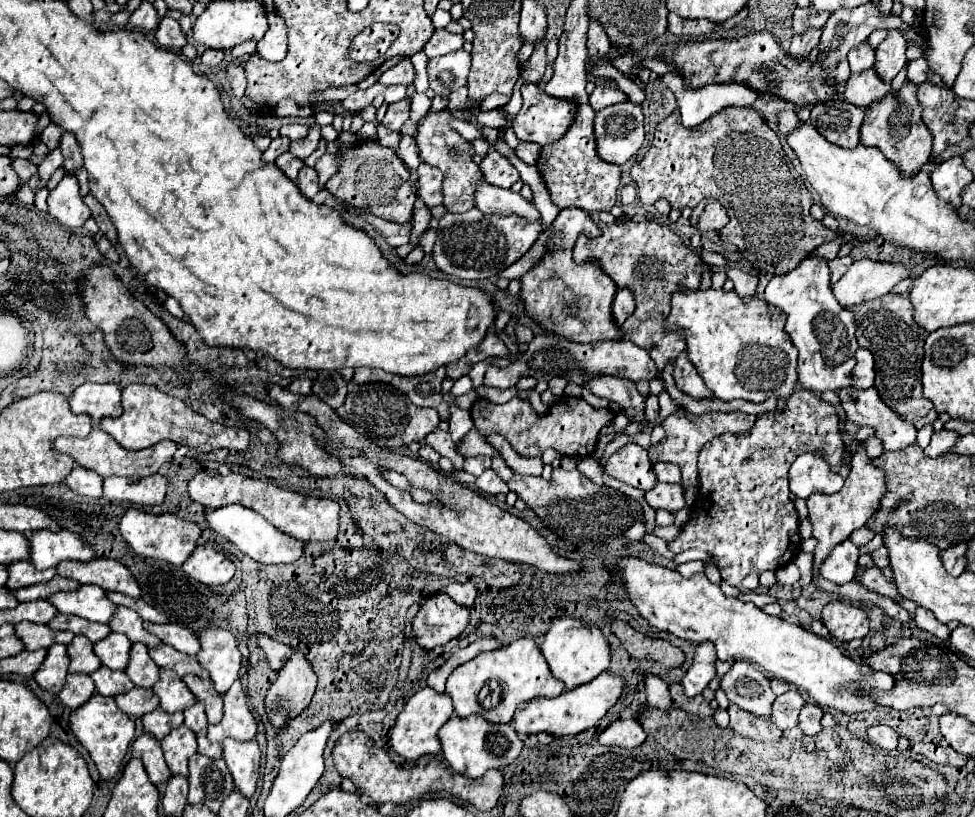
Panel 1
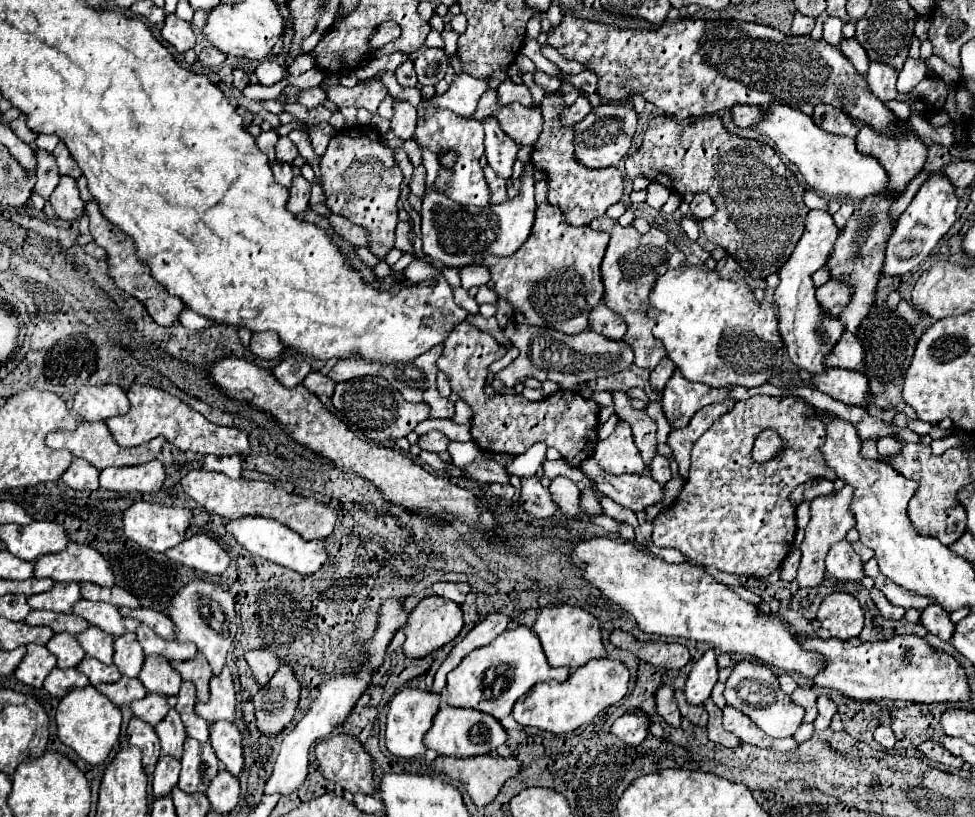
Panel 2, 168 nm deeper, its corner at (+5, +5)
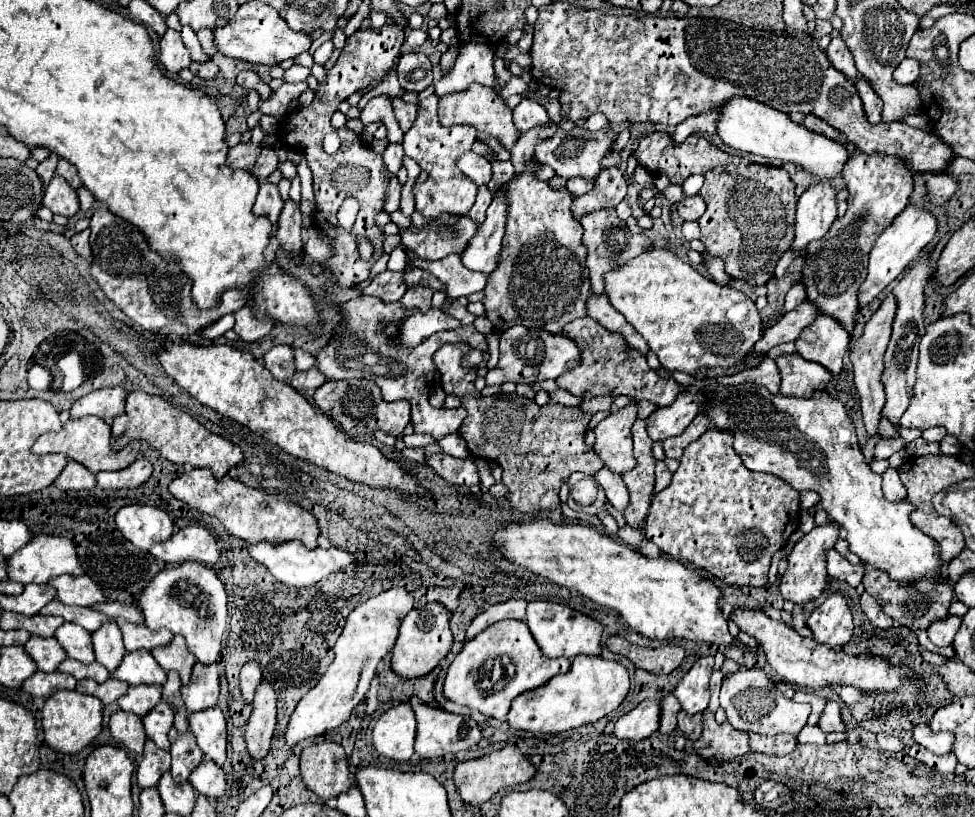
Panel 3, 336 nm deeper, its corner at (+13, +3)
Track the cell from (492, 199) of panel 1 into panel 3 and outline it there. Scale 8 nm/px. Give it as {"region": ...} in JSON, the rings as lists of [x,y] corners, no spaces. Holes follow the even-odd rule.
{"region":[[[436,94],[422,100],[418,104],[418,118],[416,118],[414,126],[404,134],[404,142],[402,142],[404,154],[408,158],[412,158],[428,174],[426,182],[412,186],[416,210],[426,220],[436,220],[444,212],[464,216],[472,208],[476,192],[478,192],[478,186],[468,176],[464,176],[456,166],[456,158],[464,152],[472,150],[472,142],[476,140],[476,130],[470,126],[464,126],[464,124],[446,128],[438,122],[436,110],[438,110],[438,96]]]}

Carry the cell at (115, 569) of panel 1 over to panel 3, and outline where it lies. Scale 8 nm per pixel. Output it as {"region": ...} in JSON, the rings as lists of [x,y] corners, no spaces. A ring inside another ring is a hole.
{"region":[[[38,534],[38,536],[34,536],[34,540],[30,540],[30,544],[20,548],[18,552],[14,552],[14,556],[8,556],[6,562],[8,562],[8,578],[14,582],[20,582],[20,584],[30,584],[30,582],[42,584],[60,574],[72,574],[72,576],[84,574],[84,568],[76,556],[76,544],[62,536]]]}

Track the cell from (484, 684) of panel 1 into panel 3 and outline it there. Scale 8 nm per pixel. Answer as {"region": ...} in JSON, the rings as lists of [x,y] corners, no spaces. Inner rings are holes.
{"region":[[[520,620],[496,622],[468,640],[446,672],[444,696],[456,704],[468,706],[490,718],[504,718],[512,700],[528,690],[544,686],[552,676],[570,670],[568,658],[546,658],[528,626]]]}

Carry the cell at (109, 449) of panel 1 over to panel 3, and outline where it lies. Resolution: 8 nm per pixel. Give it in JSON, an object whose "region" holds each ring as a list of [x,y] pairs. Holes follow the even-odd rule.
{"region":[[[86,416],[86,418],[70,418],[64,428],[60,432],[44,432],[32,446],[32,452],[34,454],[54,454],[54,452],[60,452],[64,456],[68,456],[70,460],[76,460],[80,464],[84,464],[90,472],[100,472],[100,470],[122,470],[126,466],[130,466],[140,448],[138,444],[128,444],[124,446],[122,450],[112,450],[110,446],[112,442],[112,430],[110,430],[110,424],[102,422],[100,418],[96,416]]]}

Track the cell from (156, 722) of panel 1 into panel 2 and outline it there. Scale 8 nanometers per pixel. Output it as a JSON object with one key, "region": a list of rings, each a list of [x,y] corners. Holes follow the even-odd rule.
{"region":[[[148,694],[146,698],[132,702],[130,708],[134,712],[134,716],[142,718],[144,722],[156,726],[158,722],[162,722],[162,718],[166,718],[166,714],[174,708],[176,698],[174,696],[160,696],[160,694]]]}

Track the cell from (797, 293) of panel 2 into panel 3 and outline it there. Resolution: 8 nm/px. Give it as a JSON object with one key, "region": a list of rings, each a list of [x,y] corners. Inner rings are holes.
{"region":[[[830,182],[812,184],[796,204],[794,248],[806,250],[810,240],[820,240],[836,220],[836,190]]]}

